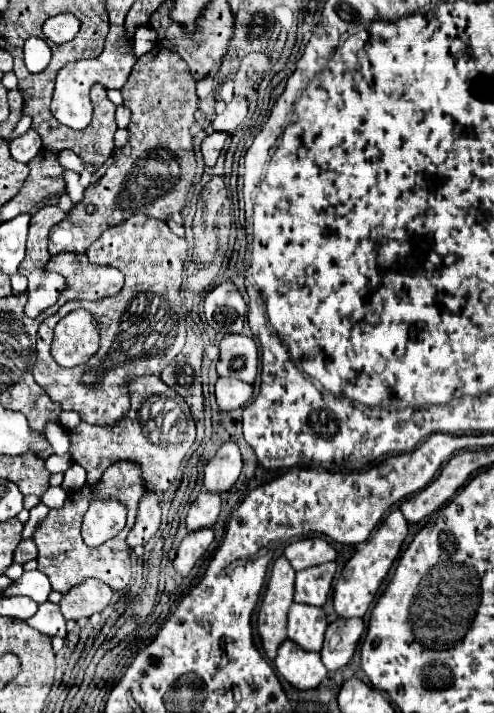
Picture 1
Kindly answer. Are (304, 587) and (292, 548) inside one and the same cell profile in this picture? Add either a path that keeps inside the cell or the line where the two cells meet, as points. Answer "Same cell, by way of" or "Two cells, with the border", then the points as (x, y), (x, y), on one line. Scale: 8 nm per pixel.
Two cells, with the border (296, 572), (301, 571), (301, 569), (313, 568), (315, 565), (322, 565), (328, 563), (329, 561), (336, 561)

